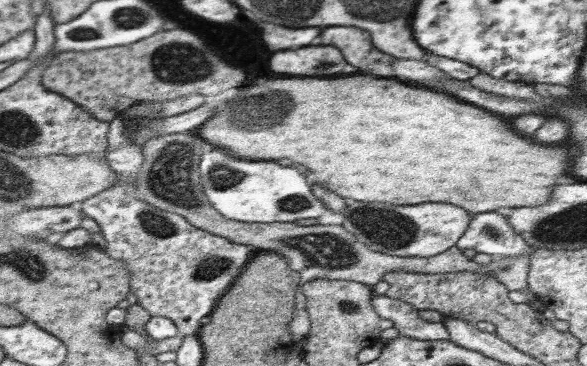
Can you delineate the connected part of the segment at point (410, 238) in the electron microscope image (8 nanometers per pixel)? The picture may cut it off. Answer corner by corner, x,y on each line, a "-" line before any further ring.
347,203
341,222
353,237
371,251
392,256
432,256
456,245
456,241
467,229
471,215
459,207
445,203
423,203
423,205
387,205
387,203

